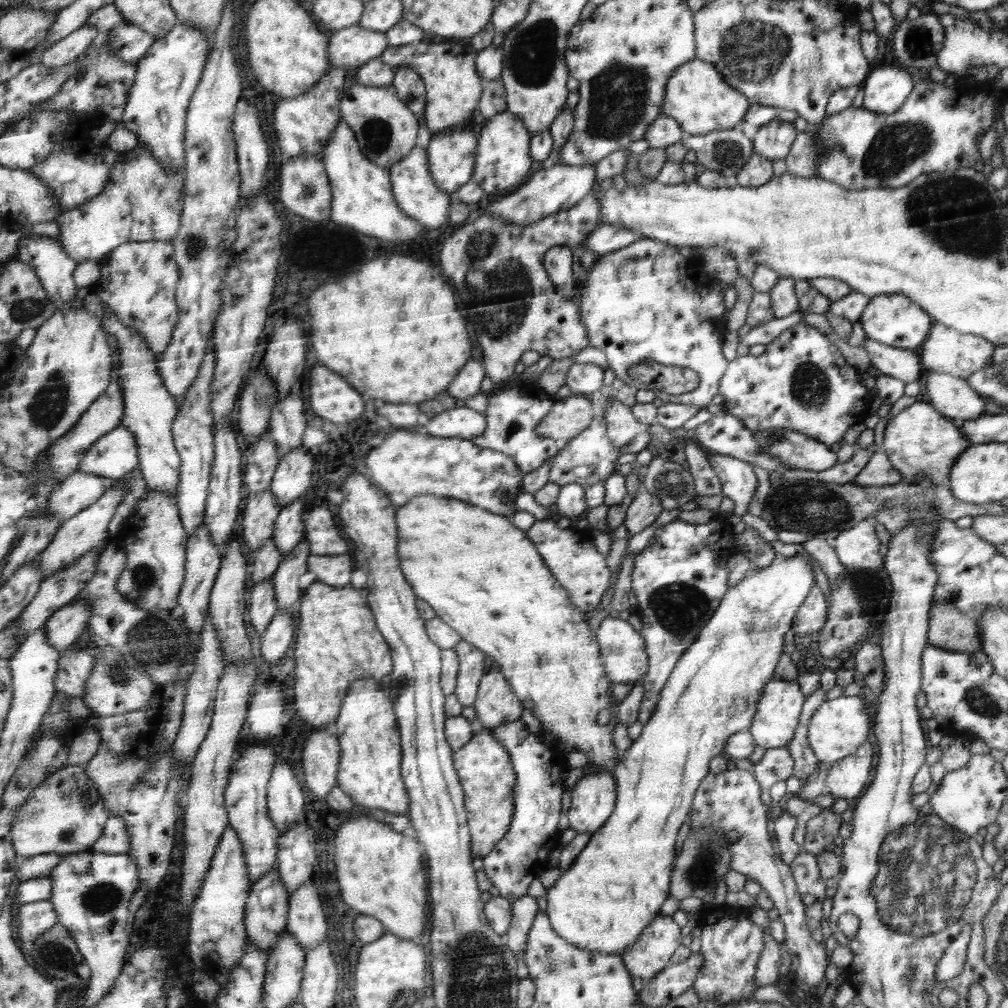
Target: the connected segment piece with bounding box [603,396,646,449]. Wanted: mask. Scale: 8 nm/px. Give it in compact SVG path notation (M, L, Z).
M616 396L612 397L605 406L603 417L608 422L609 439L619 449L630 444L638 432L646 429L645 425L634 418L631 408L618 401Z

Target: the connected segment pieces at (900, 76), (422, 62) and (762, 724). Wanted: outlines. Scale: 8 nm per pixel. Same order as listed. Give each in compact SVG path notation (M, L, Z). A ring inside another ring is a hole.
M899 64L874 69L862 82L864 101L861 107L880 114L896 112L915 88L911 72Z
M451 38L442 44L428 44L428 41L416 41L405 45L390 47L381 54L382 60L392 68L412 67L425 84L426 106L425 127L436 136L454 124L467 120L472 110L480 108L482 116L488 120L495 114L506 111L506 91L501 77L485 83L476 72L475 58L477 50L470 46L469 39ZM482 93L482 102L478 102Z
M774 676L764 688L765 694L761 698L757 716L753 726L749 729L756 745L762 748L782 748L789 745L796 736L797 727L800 725L800 718L803 712L802 704L806 697L802 694L800 685L796 680L785 681Z

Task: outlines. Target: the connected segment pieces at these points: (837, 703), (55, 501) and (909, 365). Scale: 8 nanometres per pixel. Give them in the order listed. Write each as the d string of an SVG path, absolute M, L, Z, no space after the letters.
M840 696L840 698L828 699L811 718L808 726L808 745L814 752L817 762L826 764L827 768L842 761L842 758L850 757L868 741L866 736L870 732L868 730L870 718L860 697Z
M78 471L54 489L49 498L50 512L65 523L85 509L90 509L108 489L115 486L115 482L114 478Z
M868 339L865 345L862 342L860 346L864 346L870 356L870 362L879 373L890 375L905 383L919 380L922 374L921 361L919 356L909 349L894 348L872 339Z

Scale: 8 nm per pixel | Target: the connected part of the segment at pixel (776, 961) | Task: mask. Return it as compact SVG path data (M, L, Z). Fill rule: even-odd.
M766 935L764 950L757 962L754 984L756 987L768 986L778 982L780 963L783 955L781 944L775 941L771 935Z

